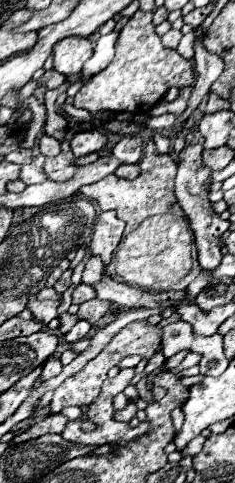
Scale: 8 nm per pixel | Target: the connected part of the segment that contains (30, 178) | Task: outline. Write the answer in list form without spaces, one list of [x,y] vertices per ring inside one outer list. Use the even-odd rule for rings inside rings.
[[[35,147],[33,149],[33,163],[29,165],[21,165],[21,181],[25,185],[35,185],[35,183],[41,183],[41,181],[47,181],[45,173],[43,173],[43,161],[45,157],[39,153],[39,149]]]

